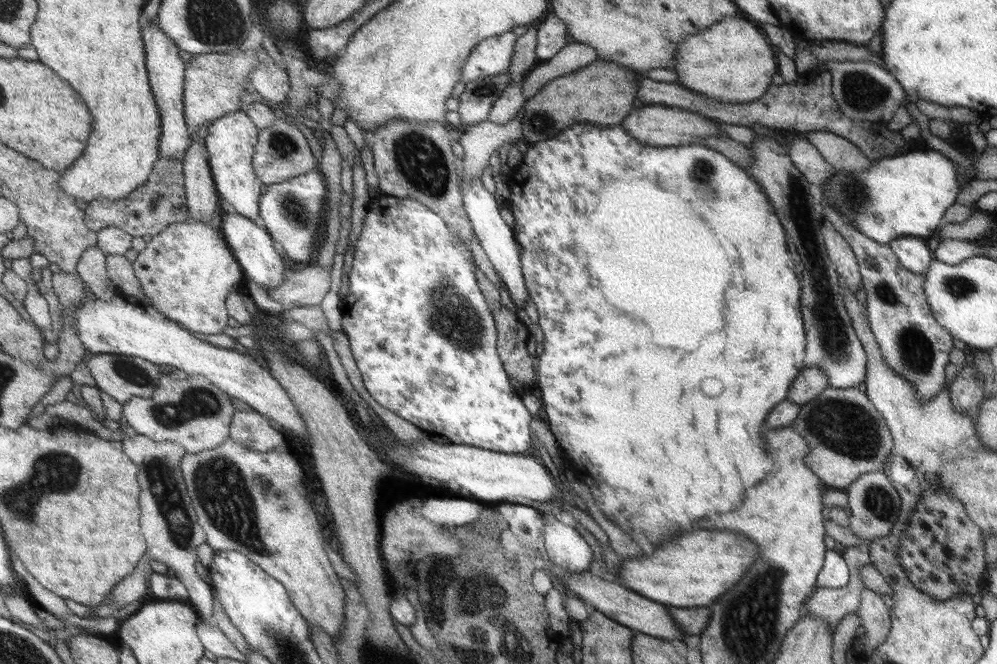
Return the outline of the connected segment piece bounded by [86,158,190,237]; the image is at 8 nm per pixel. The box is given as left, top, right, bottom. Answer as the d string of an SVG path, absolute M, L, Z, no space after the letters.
M160 158L157 161L156 167L152 168L151 176L148 176L148 180L144 184L140 184L140 187L134 188L129 198L122 198L122 200L110 200L110 198L100 198L94 202L90 202L86 210L86 224L90 226L90 230L99 232L104 228L116 226L122 228L126 232L130 232L132 236L146 236L151 237L159 235L168 226L184 222L190 216L187 208L187 190L186 181L183 177L183 165L176 165L174 162L168 163L165 159Z

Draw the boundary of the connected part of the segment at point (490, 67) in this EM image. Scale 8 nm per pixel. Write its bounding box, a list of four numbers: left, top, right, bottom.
[460,31,518,84]

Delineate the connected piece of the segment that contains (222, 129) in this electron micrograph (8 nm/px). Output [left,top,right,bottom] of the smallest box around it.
[204,110,266,229]

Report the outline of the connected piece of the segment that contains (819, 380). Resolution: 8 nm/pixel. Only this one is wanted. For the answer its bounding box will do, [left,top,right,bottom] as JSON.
[786,366,829,406]

